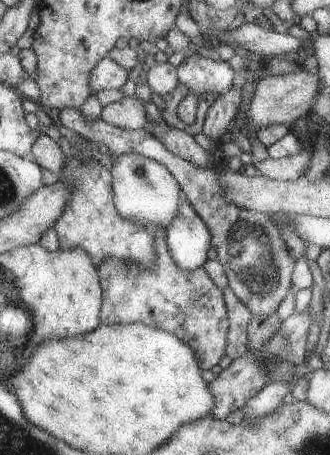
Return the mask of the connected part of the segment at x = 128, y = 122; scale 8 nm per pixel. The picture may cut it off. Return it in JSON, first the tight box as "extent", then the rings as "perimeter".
{"extent":[100,95,146,129],"perimeter":[[[127,95],[101,107],[100,118],[113,127],[142,129],[146,122],[144,117],[142,102]]]}

